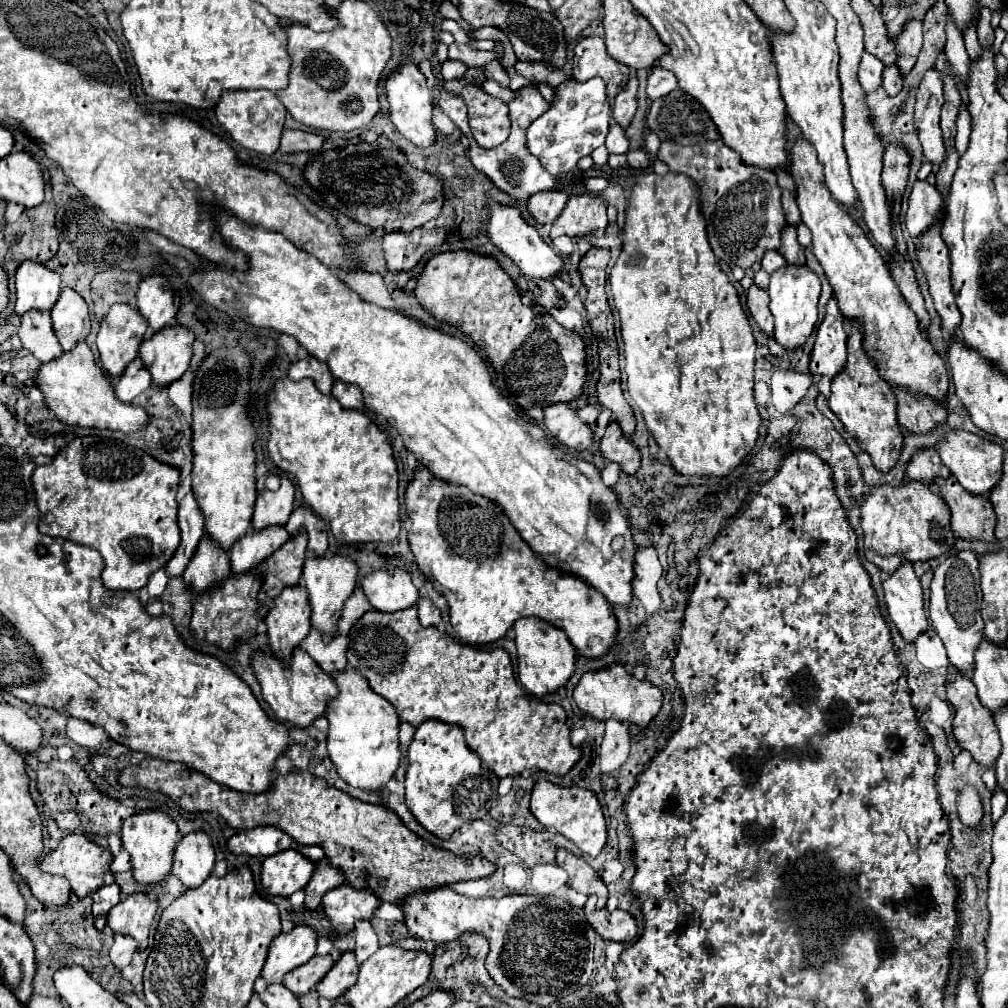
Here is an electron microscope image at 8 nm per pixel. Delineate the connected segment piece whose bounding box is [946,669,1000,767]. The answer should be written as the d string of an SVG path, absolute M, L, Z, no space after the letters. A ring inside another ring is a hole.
M954 669L954 679L946 681L946 697L948 697L948 703L954 709L954 721L952 721L954 737L958 739L962 749L968 749L972 753L972 757L978 763L982 763L984 767L994 765L996 763L996 755L1000 755L998 731L996 731L996 725L994 725L992 713L978 699L972 679L968 675L960 673L958 669Z

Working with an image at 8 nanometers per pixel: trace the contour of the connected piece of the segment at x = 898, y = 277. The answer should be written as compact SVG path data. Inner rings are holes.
M896 253L896 257L890 255L890 273L892 273L892 279L894 283L900 287L904 299L908 301L910 309L918 315L918 321L920 321L920 329L924 333L928 333L928 327L930 327L930 315L924 307L924 299L922 299L922 293L918 289L918 283L916 283L916 277L914 277L914 271L912 271L912 265L908 265L908 261Z

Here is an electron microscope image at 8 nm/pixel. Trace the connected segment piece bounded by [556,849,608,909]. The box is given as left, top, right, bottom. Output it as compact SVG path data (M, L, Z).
M558 849L556 863L568 873L568 885L584 895L596 895L598 897L598 909L606 907L608 889L602 883L598 871L594 871L590 865L586 865L580 857L572 855L566 849Z

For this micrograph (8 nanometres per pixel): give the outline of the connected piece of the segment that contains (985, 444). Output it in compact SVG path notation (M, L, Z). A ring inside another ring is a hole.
M950 429L938 441L936 449L940 453L942 463L950 469L950 473L958 479L958 483L966 491L970 491L974 495L984 495L998 483L1000 473L1002 473L1002 447L998 443L982 439L982 437L968 433L964 429Z

